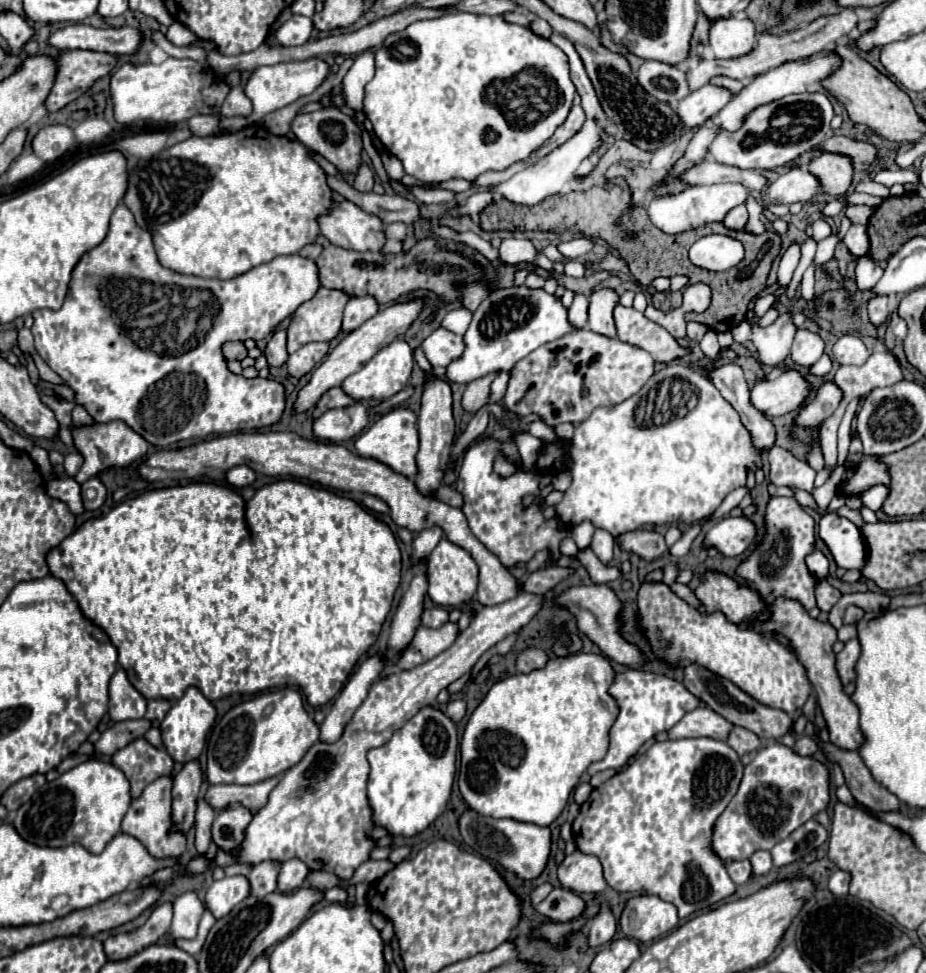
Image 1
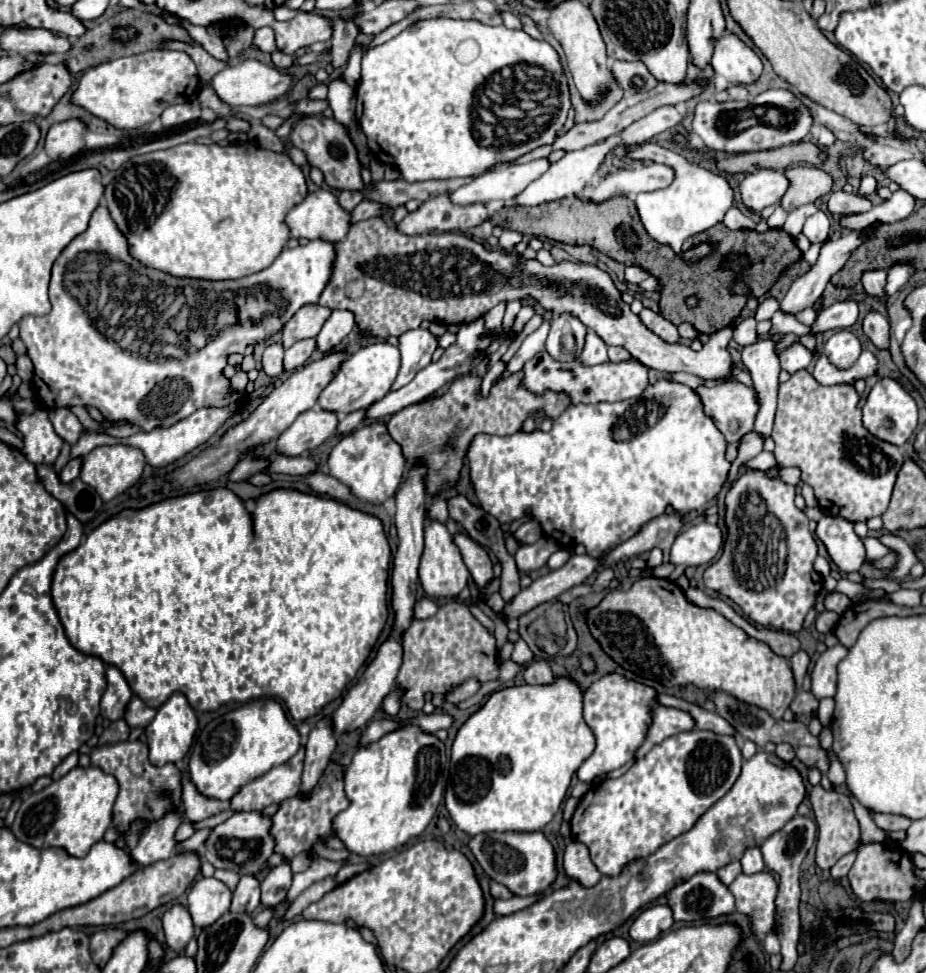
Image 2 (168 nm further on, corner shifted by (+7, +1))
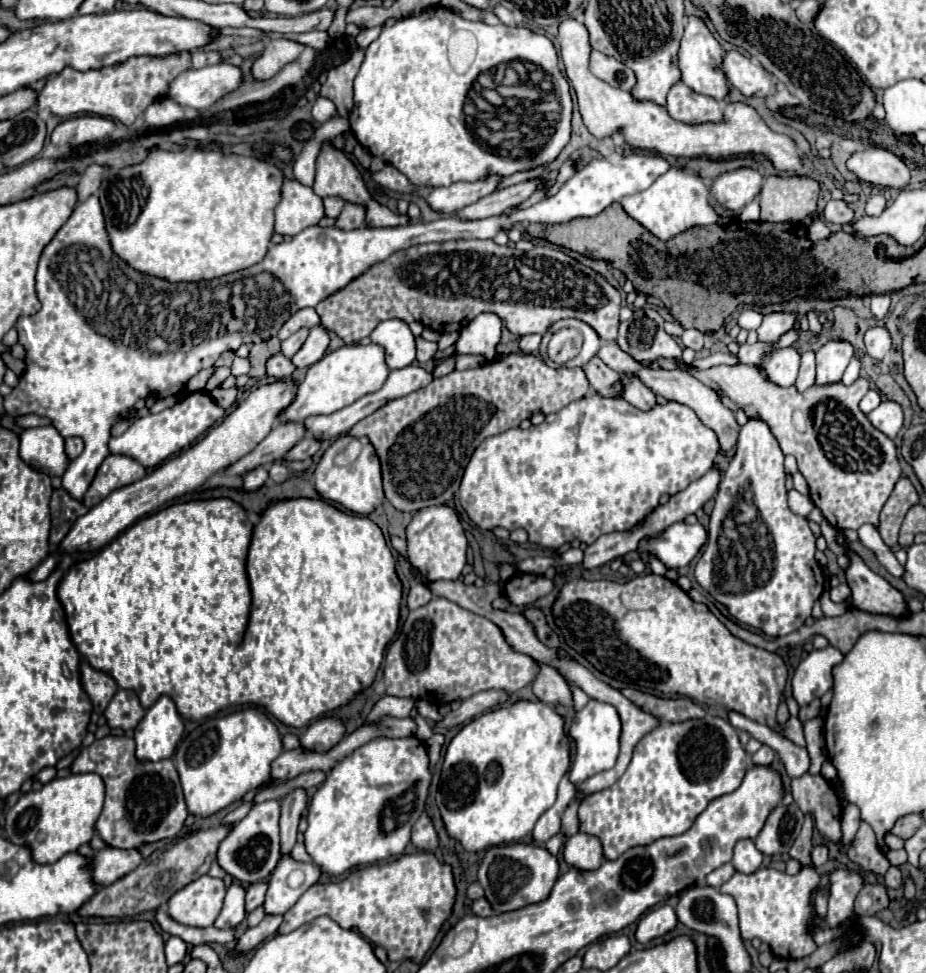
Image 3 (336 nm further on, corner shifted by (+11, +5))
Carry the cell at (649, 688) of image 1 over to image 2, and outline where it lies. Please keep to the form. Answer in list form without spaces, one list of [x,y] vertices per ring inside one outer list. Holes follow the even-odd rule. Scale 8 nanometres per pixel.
[[[606,675],[594,681],[584,691],[584,721],[596,737],[594,753],[580,765],[578,779],[582,783],[592,783],[600,775],[608,775],[632,761],[644,733],[648,731],[648,713],[656,707],[656,691],[652,687],[628,681],[622,675]]]

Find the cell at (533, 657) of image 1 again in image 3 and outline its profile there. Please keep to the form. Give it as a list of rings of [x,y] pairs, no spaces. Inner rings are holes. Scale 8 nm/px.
[[[548,665],[540,667],[540,673],[532,681],[532,689],[534,689],[534,695],[544,703],[572,705],[572,695],[570,695],[568,683],[556,669],[552,669]]]

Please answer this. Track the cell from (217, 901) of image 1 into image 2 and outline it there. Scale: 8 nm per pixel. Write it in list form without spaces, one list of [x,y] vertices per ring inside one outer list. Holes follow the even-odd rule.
[[[202,877],[192,885],[186,907],[192,915],[194,927],[204,929],[216,923],[230,909],[230,901],[232,901],[232,893],[222,881],[214,877],[210,879]]]

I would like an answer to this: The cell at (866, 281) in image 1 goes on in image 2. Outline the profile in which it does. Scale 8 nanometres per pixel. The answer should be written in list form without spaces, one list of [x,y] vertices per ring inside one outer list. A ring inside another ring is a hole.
[[[866,271],[862,275],[862,285],[872,297],[886,297],[886,271]]]

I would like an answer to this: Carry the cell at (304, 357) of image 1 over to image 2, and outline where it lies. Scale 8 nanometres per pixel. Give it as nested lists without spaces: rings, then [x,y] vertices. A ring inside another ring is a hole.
[[[302,339],[302,341],[296,341],[292,347],[286,349],[284,353],[284,369],[286,371],[294,371],[298,367],[302,367],[308,357],[312,355],[312,351],[316,349],[316,341],[314,339]]]

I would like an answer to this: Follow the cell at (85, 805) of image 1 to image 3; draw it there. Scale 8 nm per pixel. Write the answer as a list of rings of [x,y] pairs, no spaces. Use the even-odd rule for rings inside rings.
[[[76,773],[56,777],[40,791],[30,791],[8,809],[4,817],[6,837],[16,845],[32,849],[32,859],[38,863],[56,863],[70,851],[88,843],[96,833],[96,817],[104,805],[104,781],[96,773]]]

